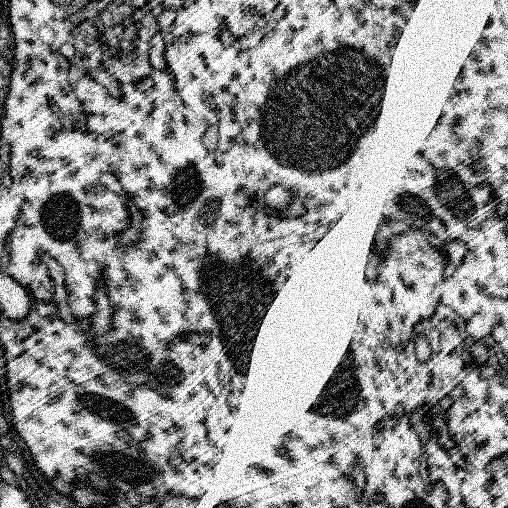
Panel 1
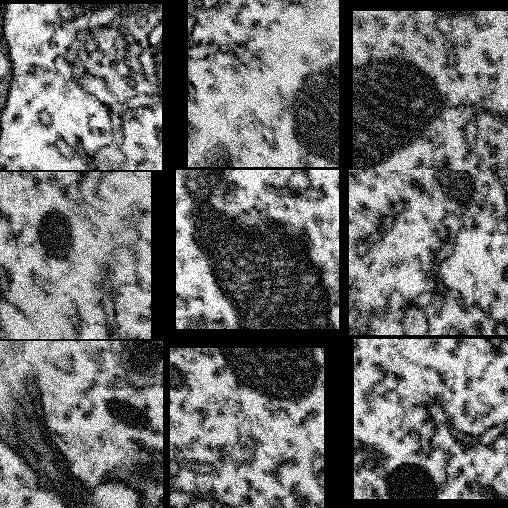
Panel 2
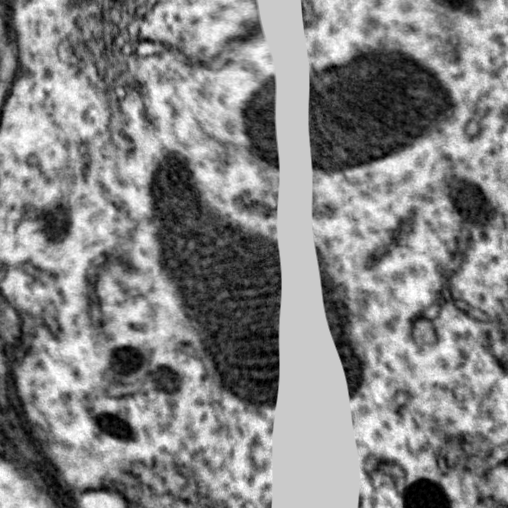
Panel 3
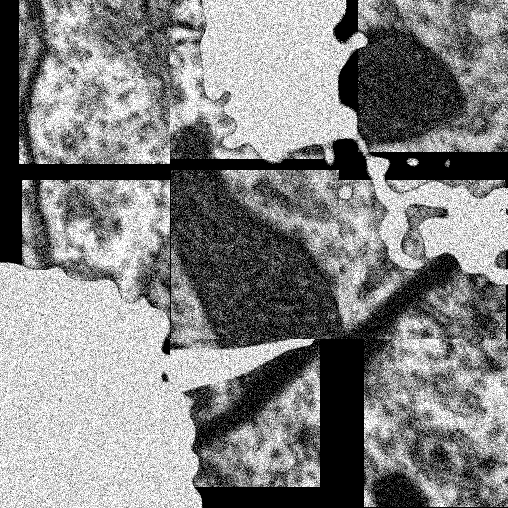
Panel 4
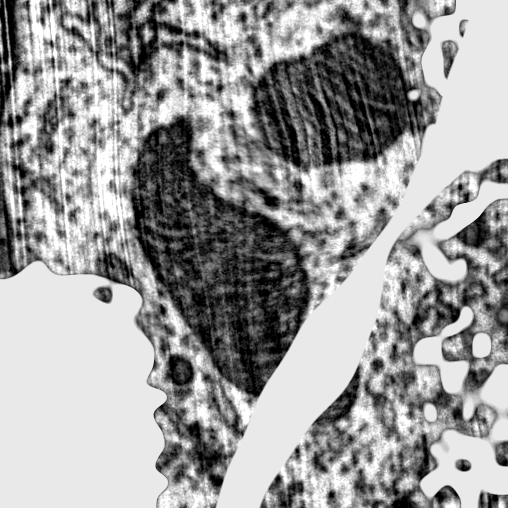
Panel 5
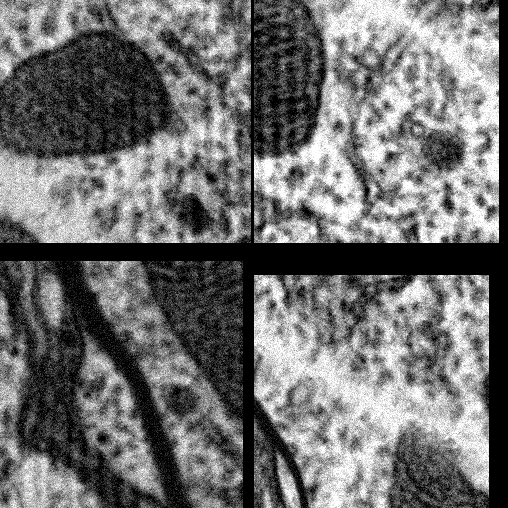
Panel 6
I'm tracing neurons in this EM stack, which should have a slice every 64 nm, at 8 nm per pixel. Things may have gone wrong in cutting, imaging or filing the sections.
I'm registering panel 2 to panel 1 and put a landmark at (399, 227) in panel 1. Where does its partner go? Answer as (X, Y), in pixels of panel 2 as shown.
(397, 204)

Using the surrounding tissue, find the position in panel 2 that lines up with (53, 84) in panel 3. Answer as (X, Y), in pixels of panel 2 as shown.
(52, 95)

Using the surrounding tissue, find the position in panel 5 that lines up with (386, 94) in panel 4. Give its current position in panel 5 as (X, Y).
(349, 106)

